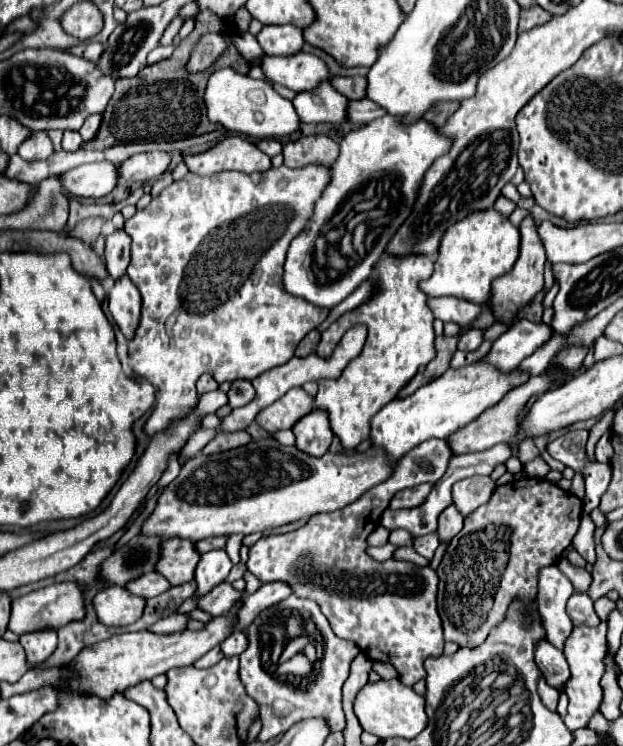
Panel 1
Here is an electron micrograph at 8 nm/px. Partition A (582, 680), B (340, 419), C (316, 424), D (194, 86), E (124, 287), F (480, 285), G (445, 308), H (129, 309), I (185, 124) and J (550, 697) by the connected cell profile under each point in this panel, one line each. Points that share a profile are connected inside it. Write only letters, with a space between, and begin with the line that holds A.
A
B
C
D I
E H
F
G
J

